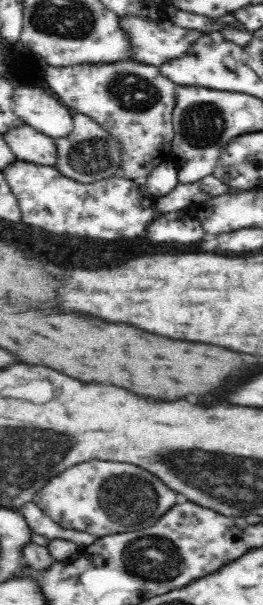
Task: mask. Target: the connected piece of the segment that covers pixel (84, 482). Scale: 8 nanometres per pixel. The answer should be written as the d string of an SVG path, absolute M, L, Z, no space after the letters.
M93 460L71 466L69 470L63 470L63 474L54 476L43 490L37 492L34 503L63 528L88 532L99 538L153 526L162 514L177 504L177 493L155 474L139 466Z

